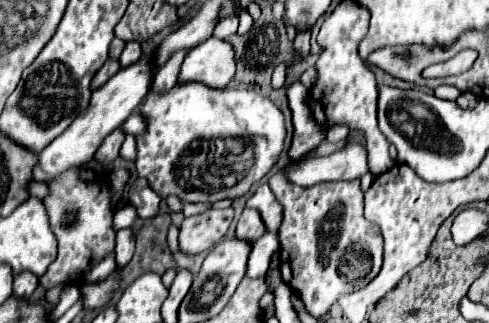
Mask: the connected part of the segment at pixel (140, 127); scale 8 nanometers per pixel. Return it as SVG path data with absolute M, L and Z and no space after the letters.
M134 111L134 113L126 119L126 123L122 125L122 131L124 131L124 133L132 133L132 135L142 135L142 133L146 131L146 127L148 127L146 117L144 117L140 111Z

